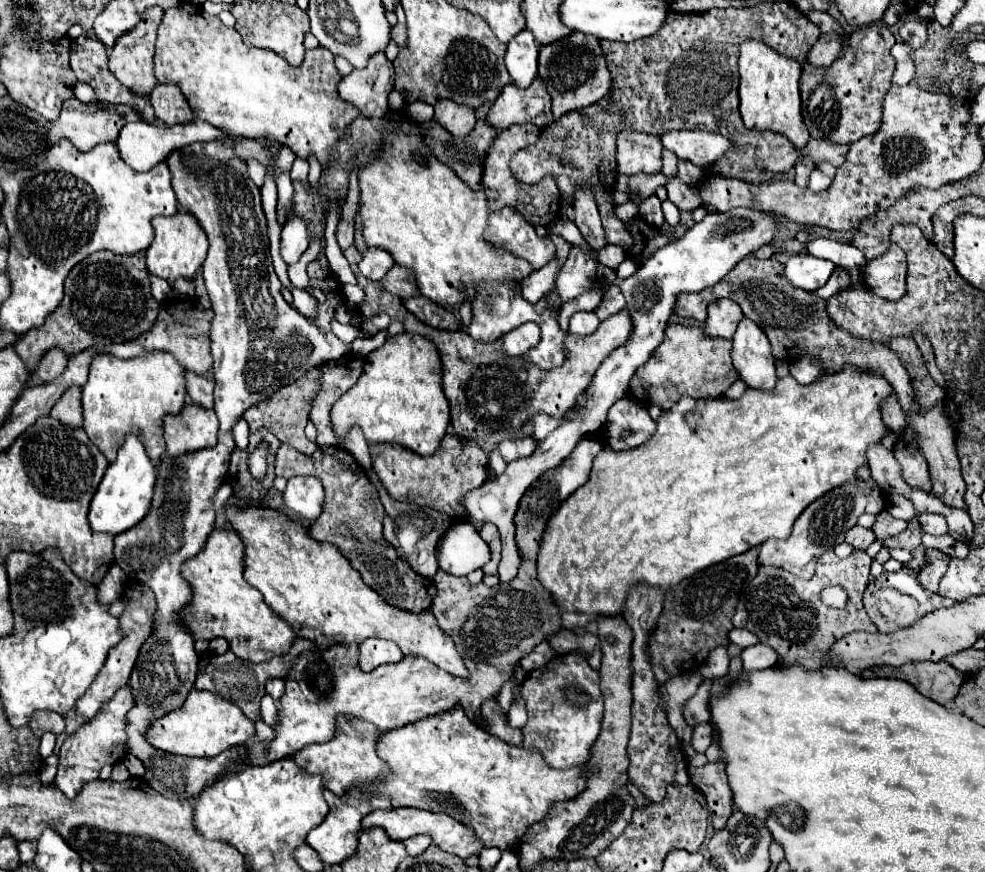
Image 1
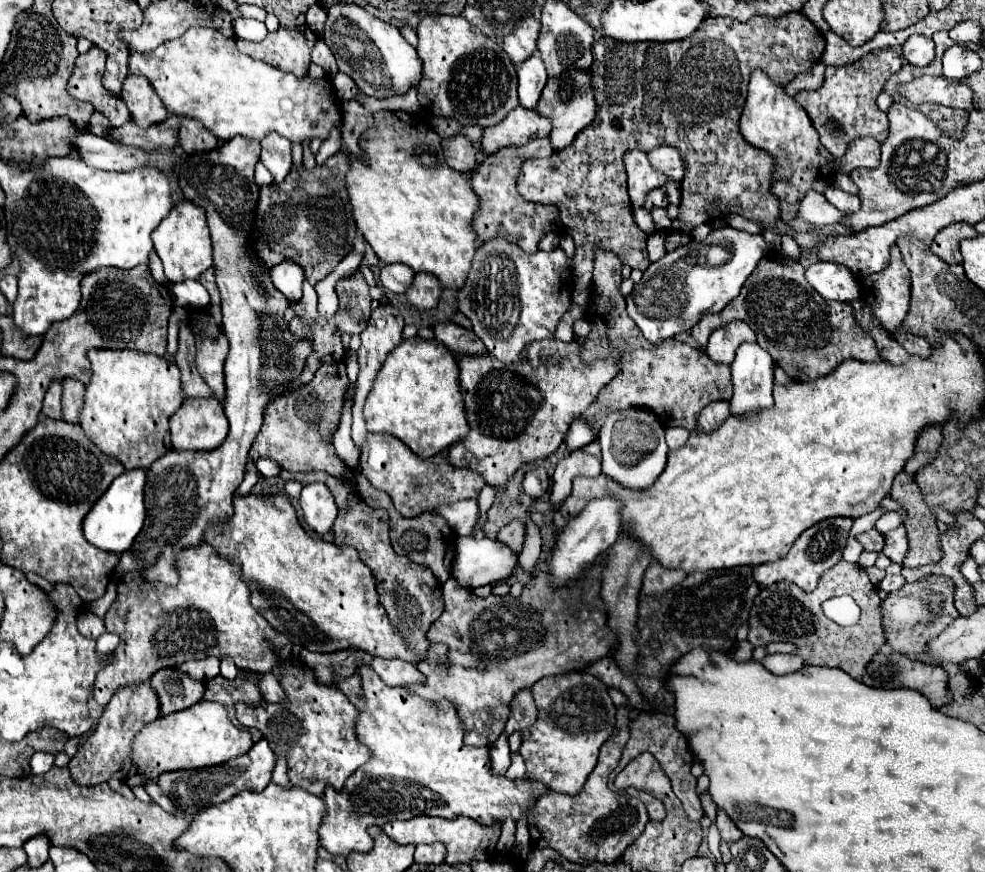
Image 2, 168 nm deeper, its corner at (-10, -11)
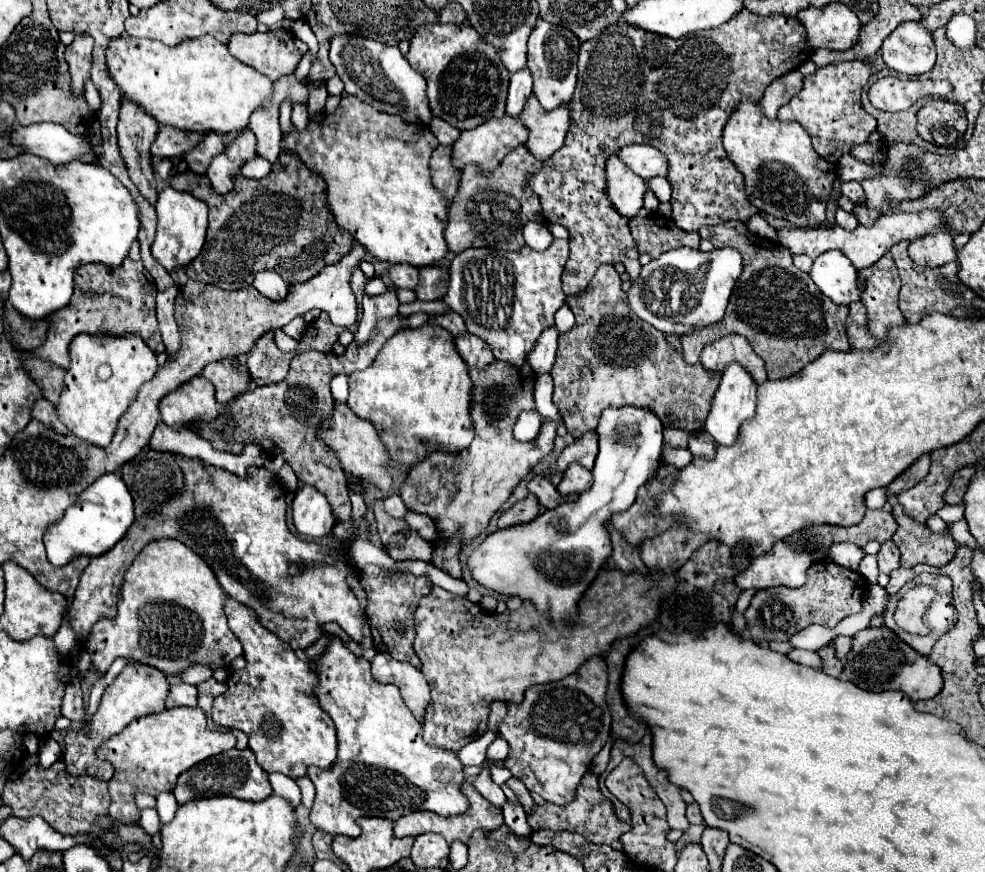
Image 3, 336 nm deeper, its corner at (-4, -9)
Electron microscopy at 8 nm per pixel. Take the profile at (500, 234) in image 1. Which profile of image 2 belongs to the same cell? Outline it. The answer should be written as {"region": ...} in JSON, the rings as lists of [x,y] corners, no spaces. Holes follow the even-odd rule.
{"region":[[[494,237],[490,241],[484,241],[476,251],[466,285],[458,291],[458,309],[472,321],[472,331],[482,339],[488,353],[505,364],[510,364],[518,361],[522,349],[529,342],[554,338],[556,325],[570,305],[572,287],[572,269],[560,247],[548,253],[536,251],[534,255],[530,255],[512,241]]]}

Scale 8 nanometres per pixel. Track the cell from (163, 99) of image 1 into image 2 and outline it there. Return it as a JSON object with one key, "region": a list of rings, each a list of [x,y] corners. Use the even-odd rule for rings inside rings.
{"region":[[[180,117],[180,133],[178,141],[186,153],[204,153],[218,147],[218,137],[214,137],[206,127],[196,119]]]}

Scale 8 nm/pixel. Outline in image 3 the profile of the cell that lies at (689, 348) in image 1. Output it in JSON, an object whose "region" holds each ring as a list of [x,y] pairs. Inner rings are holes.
{"region":[[[602,265],[584,293],[580,293],[578,299],[566,299],[566,305],[576,315],[576,323],[568,333],[562,333],[558,337],[556,363],[550,375],[554,379],[552,403],[562,413],[566,429],[574,439],[582,437],[586,431],[594,431],[604,409],[624,405],[648,407],[660,417],[664,427],[684,429],[688,433],[704,427],[708,411],[712,407],[712,397],[720,385],[720,375],[706,371],[700,363],[688,365],[682,355],[666,341],[664,333],[632,315],[626,293],[622,291],[620,275],[612,265]]]}

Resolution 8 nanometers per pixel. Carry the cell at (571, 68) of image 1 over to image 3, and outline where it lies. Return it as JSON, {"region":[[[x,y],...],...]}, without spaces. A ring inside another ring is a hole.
{"region":[[[534,95],[522,109],[520,121],[528,129],[528,151],[532,151],[532,155],[536,155],[536,159],[540,161],[546,161],[554,151],[564,145],[564,137],[570,127],[566,105],[560,105],[552,111],[544,111]]]}

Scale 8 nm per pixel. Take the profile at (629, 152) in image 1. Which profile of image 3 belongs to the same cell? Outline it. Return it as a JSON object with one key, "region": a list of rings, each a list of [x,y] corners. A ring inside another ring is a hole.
{"region":[[[616,155],[606,161],[606,195],[624,217],[634,217],[642,209],[642,197],[648,185],[644,179],[634,175]]]}

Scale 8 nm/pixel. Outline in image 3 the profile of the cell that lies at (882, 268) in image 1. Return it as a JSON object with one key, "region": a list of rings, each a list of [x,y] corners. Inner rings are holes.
{"region":[[[884,253],[884,257],[874,263],[874,267],[862,269],[860,275],[866,281],[862,303],[868,315],[868,331],[872,331],[872,337],[884,341],[890,327],[904,323],[904,317],[898,309],[898,269],[892,255]]]}

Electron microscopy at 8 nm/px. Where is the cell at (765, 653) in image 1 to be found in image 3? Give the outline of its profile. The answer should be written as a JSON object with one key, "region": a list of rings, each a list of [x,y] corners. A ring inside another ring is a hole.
{"region":[[[792,649],[792,651],[788,653],[788,657],[790,657],[792,661],[796,661],[796,663],[800,663],[800,665],[808,665],[808,667],[814,667],[814,669],[818,669],[818,667],[822,665],[822,659],[820,659],[820,655],[818,655],[816,651]]]}

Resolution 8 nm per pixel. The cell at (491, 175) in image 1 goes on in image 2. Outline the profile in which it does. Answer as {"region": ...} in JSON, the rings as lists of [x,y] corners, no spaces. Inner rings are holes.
{"region":[[[534,139],[526,145],[512,145],[504,147],[498,153],[486,155],[480,163],[478,171],[472,177],[472,189],[480,197],[480,209],[474,217],[474,231],[478,233],[480,241],[488,241],[492,237],[506,237],[510,241],[516,241],[526,253],[536,253],[538,243],[546,233],[564,233],[564,225],[560,221],[560,211],[556,205],[534,205],[524,201],[516,191],[516,177],[520,173],[520,167],[530,157],[550,157],[554,153],[550,139]]]}

